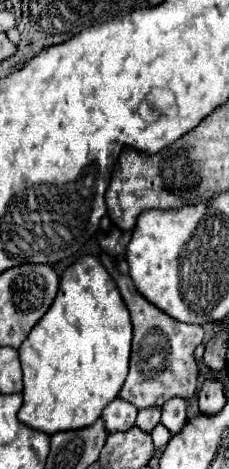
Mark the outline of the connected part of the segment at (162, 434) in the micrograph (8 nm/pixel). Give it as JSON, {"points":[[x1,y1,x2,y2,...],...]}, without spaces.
{"points":[[158,425,154,431,152,431,152,443,154,443,154,453,160,451,162,447,166,447,166,443,170,441,170,433,164,425]]}

